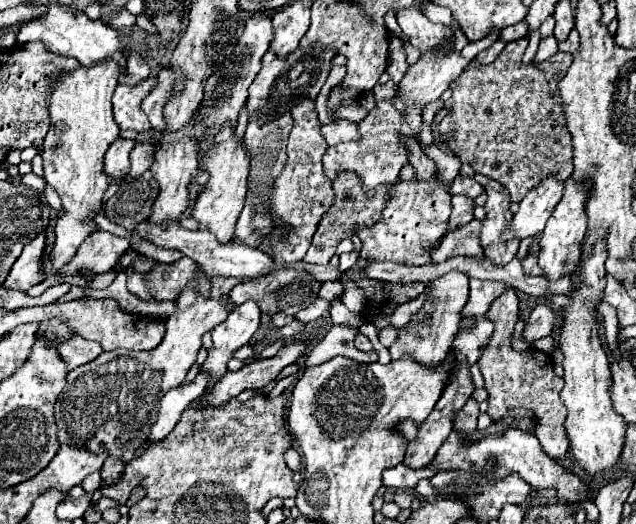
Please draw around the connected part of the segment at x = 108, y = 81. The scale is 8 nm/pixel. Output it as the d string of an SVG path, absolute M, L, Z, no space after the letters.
M102 63L94 67L78 67L60 77L60 83L48 97L50 129L42 143L44 179L52 185L60 199L62 209L56 217L52 253L46 257L48 275L60 273L76 255L78 247L98 229L94 213L102 211L102 197L110 185L104 173L104 155L114 139L118 139L118 125L112 117L112 93L118 85L120 69L116 63Z

